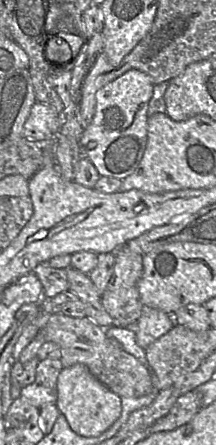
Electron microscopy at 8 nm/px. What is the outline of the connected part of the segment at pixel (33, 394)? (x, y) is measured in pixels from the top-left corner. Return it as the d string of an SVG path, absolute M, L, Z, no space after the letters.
M59 359L40 360L35 381L21 389L20 398L38 409L46 404L56 404L57 380L62 370Z

